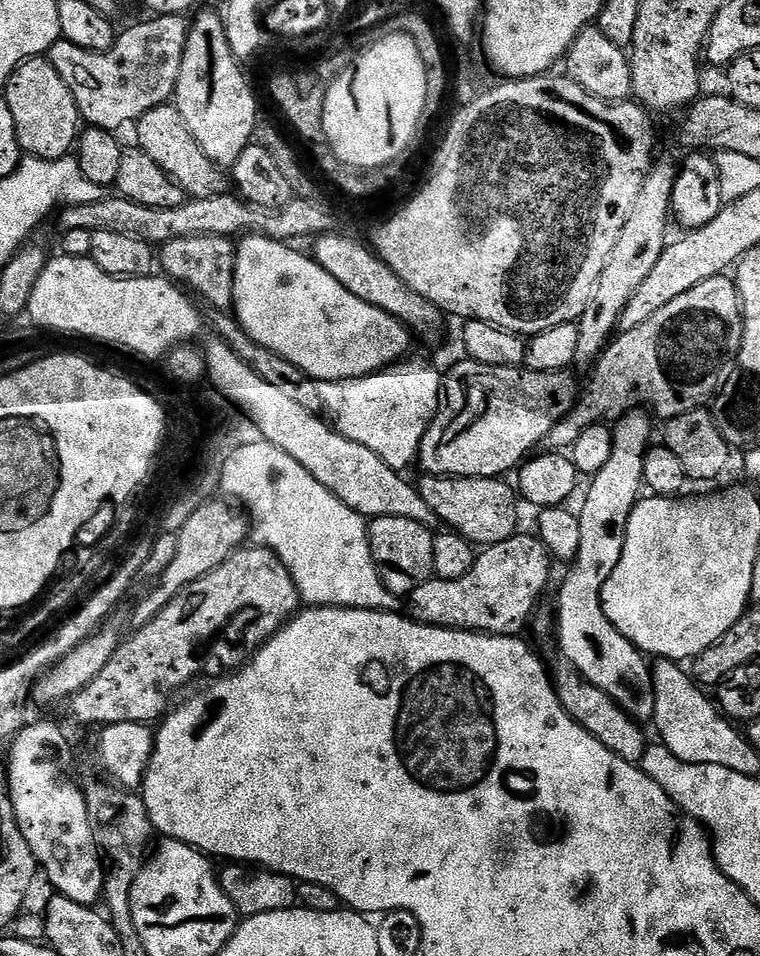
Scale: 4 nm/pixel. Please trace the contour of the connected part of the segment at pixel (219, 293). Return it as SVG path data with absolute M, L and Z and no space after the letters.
M183 236L182 238L174 238L173 240L168 240L163 246L159 249L158 252L158 264L162 269L163 275L167 277L167 279L175 282L177 285L183 286L189 293L195 294L197 292L198 295L201 296L202 299L205 300L206 303L209 304L209 309L218 311L218 312L226 312L232 308L232 299L234 298L234 270L236 269L236 244L233 243L231 239L227 236Z

